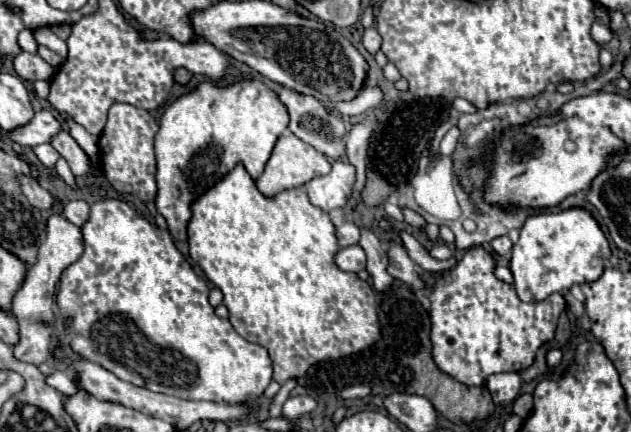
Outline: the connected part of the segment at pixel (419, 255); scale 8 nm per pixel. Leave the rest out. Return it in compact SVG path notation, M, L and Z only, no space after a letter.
M400 231L398 235L400 235L402 245L408 249L408 255L410 255L422 269L432 271L432 273L440 273L440 271L452 269L452 267L456 265L456 259L454 259L454 257L452 257L452 259L446 259L446 261L436 261L436 259L432 259L432 257L428 255L428 251L426 251L412 235L408 235L408 233L404 233L404 231Z

